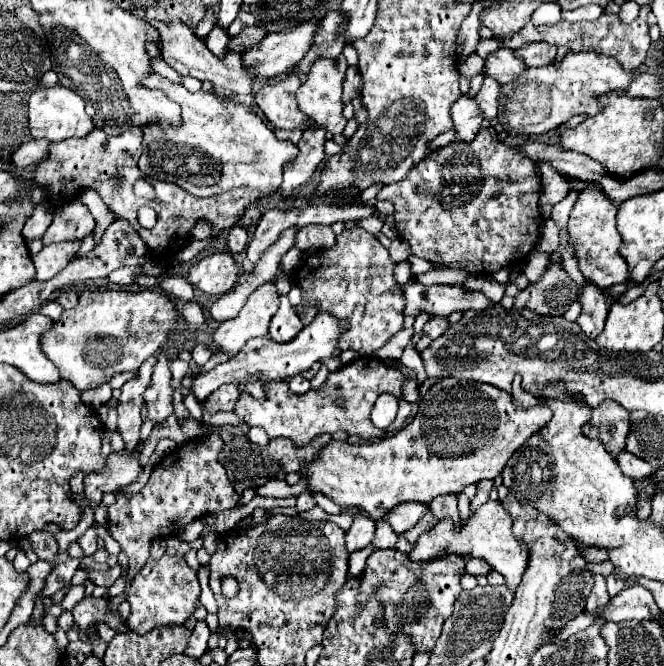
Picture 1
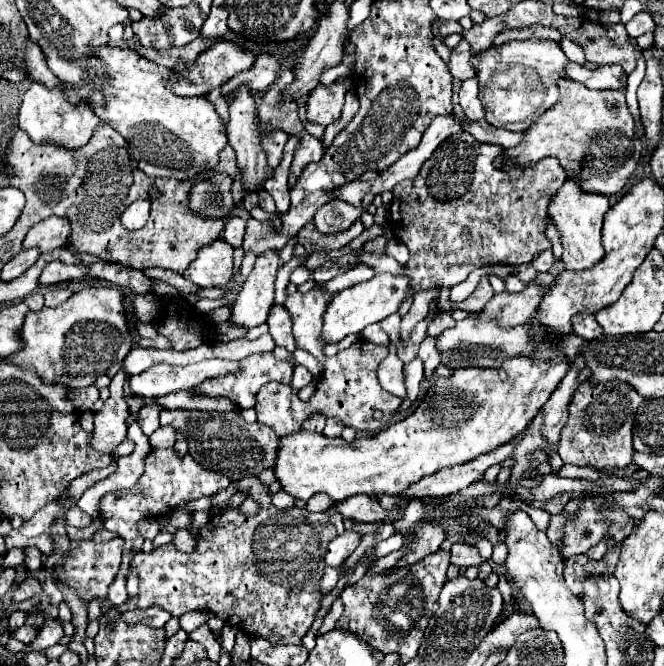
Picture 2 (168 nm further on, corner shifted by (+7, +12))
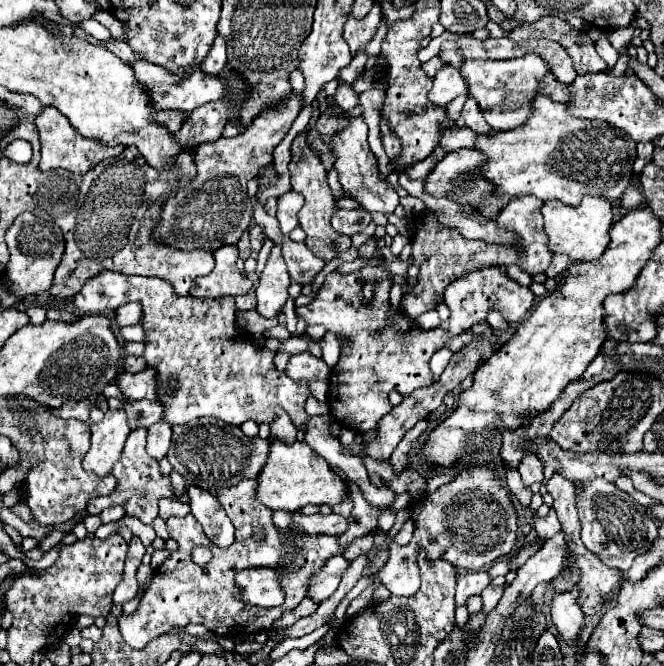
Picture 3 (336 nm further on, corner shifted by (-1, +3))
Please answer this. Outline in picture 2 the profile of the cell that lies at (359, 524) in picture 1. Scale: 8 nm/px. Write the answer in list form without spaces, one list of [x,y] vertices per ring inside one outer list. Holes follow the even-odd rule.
[[[344,530],[344,534],[336,536],[332,540],[332,544],[328,544],[326,564],[328,566],[340,566],[356,550],[356,546],[360,544],[360,540],[362,540],[360,532],[356,532],[356,530]]]

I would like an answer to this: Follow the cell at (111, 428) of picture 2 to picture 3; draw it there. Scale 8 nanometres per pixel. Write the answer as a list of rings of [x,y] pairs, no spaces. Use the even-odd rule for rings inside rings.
[[[106,411],[100,423],[92,423],[92,447],[86,453],[82,467],[100,477],[110,475],[112,465],[120,459],[126,437],[130,433],[128,421],[120,411]]]

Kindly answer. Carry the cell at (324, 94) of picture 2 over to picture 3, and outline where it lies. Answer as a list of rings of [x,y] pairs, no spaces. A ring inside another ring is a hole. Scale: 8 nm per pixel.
[[[352,117],[350,119],[350,125],[336,133],[334,139],[332,139],[332,149],[336,153],[336,171],[340,175],[340,183],[342,183],[342,189],[360,203],[360,207],[368,213],[384,213],[384,215],[392,215],[394,209],[400,205],[400,197],[398,193],[390,187],[390,183],[380,175],[380,169],[378,169],[378,159],[376,155],[370,151],[368,147],[368,141],[366,141],[366,135],[368,135],[368,125],[364,123],[362,117]]]

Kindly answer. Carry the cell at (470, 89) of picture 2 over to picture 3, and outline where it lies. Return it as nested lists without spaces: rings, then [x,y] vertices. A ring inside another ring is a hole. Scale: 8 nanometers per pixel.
[[[468,97],[468,101],[462,107],[462,117],[466,121],[466,127],[470,127],[476,133],[490,133],[490,125],[484,121],[480,107],[476,105],[476,101],[472,101],[472,97]]]

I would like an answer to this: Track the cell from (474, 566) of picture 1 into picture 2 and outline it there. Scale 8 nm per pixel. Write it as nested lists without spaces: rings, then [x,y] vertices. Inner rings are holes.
[[[454,544],[452,546],[452,558],[450,562],[456,564],[458,568],[468,568],[468,566],[480,566],[484,560],[480,558],[478,550],[468,546],[468,544]]]

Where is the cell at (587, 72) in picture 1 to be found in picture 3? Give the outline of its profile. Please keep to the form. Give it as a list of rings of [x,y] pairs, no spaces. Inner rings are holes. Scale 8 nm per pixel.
[[[536,55],[518,57],[512,61],[484,61],[484,59],[466,59],[460,65],[462,79],[468,87],[468,97],[476,99],[486,123],[494,129],[514,129],[514,125],[522,125],[524,117],[532,111],[530,99],[536,95],[532,89],[536,89],[536,81],[548,73],[544,61]]]

